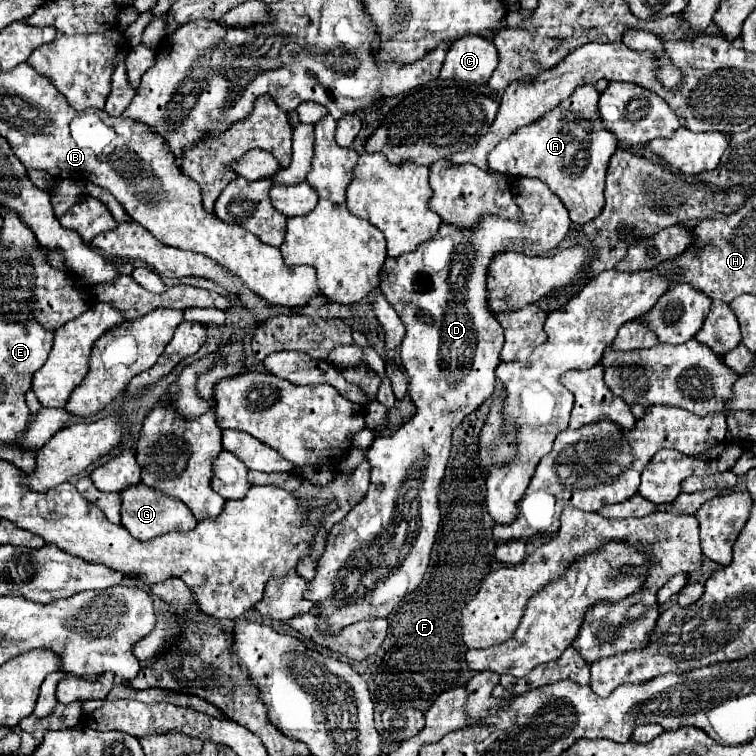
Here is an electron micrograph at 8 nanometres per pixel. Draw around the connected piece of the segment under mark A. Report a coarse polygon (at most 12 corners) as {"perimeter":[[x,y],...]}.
{"perimeter":[[595,86],[489,154],[491,170],[539,178],[571,222],[605,204],[617,138]]}

